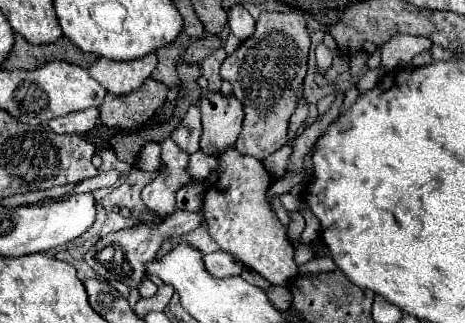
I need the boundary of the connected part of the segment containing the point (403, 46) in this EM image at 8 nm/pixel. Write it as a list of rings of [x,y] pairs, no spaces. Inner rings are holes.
[[[409,34],[393,36],[389,42],[381,46],[381,64],[389,72],[399,64],[409,64],[413,56],[417,56],[423,50],[429,50],[431,46],[433,42],[423,36],[409,36]]]

